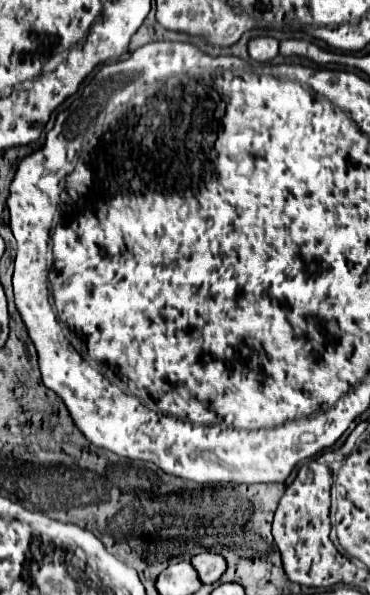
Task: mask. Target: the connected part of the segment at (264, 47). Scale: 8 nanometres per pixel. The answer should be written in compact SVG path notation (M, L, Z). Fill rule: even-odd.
M255 36L247 42L249 56L257 62L269 62L279 54L279 42L271 36Z

